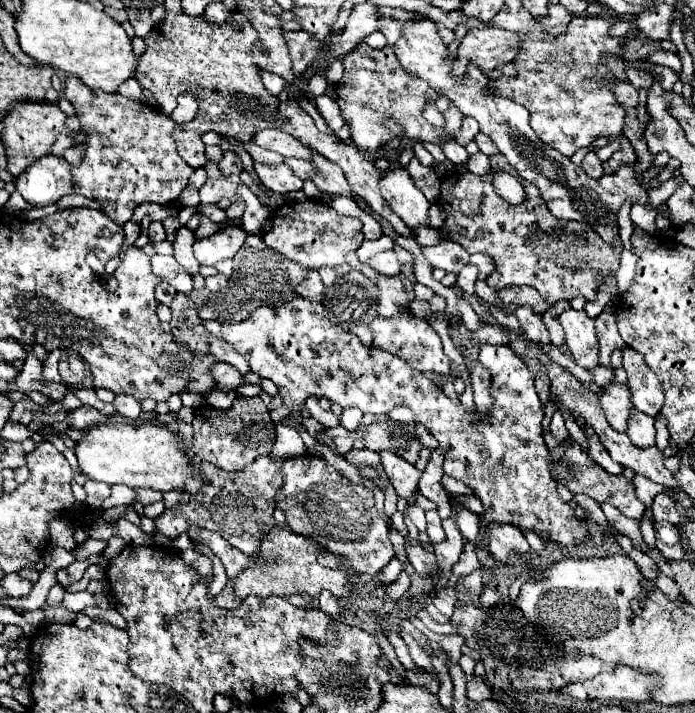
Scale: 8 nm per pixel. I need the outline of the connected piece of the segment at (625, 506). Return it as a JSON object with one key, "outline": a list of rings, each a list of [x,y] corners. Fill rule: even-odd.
{"outline":[[[570,439],[570,447],[568,451],[564,453],[562,457],[564,465],[560,467],[560,475],[566,479],[566,487],[572,491],[572,493],[584,493],[584,495],[590,495],[592,499],[596,499],[598,503],[604,503],[608,501],[610,505],[614,505],[616,509],[620,509],[626,517],[630,519],[640,519],[642,513],[644,513],[644,503],[634,495],[634,487],[632,483],[624,477],[624,475],[608,475],[600,465],[596,465],[582,449],[576,441]],[[574,465],[576,467],[576,475],[574,477],[568,477],[568,467]]]}

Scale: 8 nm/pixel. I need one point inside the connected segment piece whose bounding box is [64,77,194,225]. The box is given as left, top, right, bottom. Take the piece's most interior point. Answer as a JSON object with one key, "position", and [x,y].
{"position":[131,158]}

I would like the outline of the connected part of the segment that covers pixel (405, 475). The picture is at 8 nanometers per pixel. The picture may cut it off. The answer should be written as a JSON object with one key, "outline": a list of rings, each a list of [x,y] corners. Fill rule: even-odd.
{"outline":[[[382,451],[380,457],[382,457],[384,471],[388,473],[390,483],[396,489],[398,497],[410,499],[414,495],[414,491],[416,491],[418,479],[422,477],[422,471],[418,471],[414,465],[410,465],[402,457],[398,457],[394,453],[388,453],[388,451]]]}

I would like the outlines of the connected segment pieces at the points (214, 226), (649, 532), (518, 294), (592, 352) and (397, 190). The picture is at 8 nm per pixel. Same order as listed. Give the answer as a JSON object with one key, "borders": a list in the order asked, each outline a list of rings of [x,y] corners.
{"borders":[[[[198,213],[198,215],[200,215],[200,225],[198,225],[198,229],[194,231],[194,237],[196,237],[196,239],[210,237],[212,233],[220,231],[222,227],[226,225],[226,221],[222,223],[213,223],[210,221],[210,217],[208,217],[208,215],[204,215],[204,213]]],[[[644,520],[641,522],[641,533],[650,548],[655,547],[656,537],[653,530],[653,520]]],[[[522,285],[522,287],[506,287],[502,291],[498,291],[498,297],[502,299],[504,305],[514,303],[516,307],[520,305],[528,305],[532,307],[536,313],[544,313],[550,305],[540,297],[540,293],[530,287],[530,285]]],[[[574,309],[564,311],[558,319],[566,333],[566,345],[576,363],[582,365],[584,369],[594,369],[598,365],[598,351],[600,351],[594,319],[590,319],[584,311]]],[[[392,167],[384,173],[384,179],[380,181],[382,197],[388,201],[392,211],[408,225],[428,225],[428,209],[430,201],[424,197],[420,189],[414,187],[410,175],[402,167]]]]}

